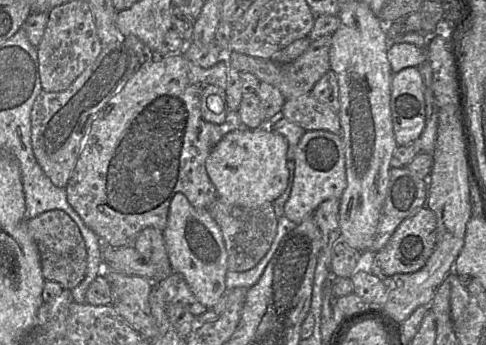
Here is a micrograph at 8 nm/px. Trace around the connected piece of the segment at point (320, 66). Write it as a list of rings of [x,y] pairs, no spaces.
[[[328,34],[311,41],[306,51],[290,63],[278,63],[270,59],[251,57],[237,52],[228,52],[224,56],[231,67],[239,72],[251,73],[260,82],[270,84],[277,88],[287,101],[310,93],[313,86],[330,70],[329,50],[331,40],[332,34]]]

